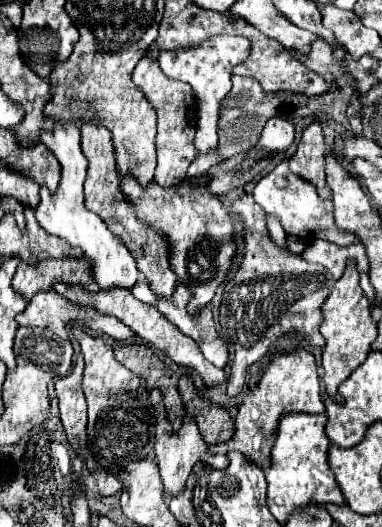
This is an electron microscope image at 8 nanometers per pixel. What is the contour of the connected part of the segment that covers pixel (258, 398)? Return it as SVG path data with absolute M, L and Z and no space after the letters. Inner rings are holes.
M304 349L274 355L272 363L264 371L258 387L250 395L246 395L242 405L238 407L238 415L234 421L234 427L236 427L234 437L230 439L230 443L212 445L210 451L216 455L218 453L226 455L228 451L240 451L246 457L246 461L258 465L260 469L268 469L272 465L270 451L276 441L280 417L284 417L288 413L324 413L314 355L306 353Z

